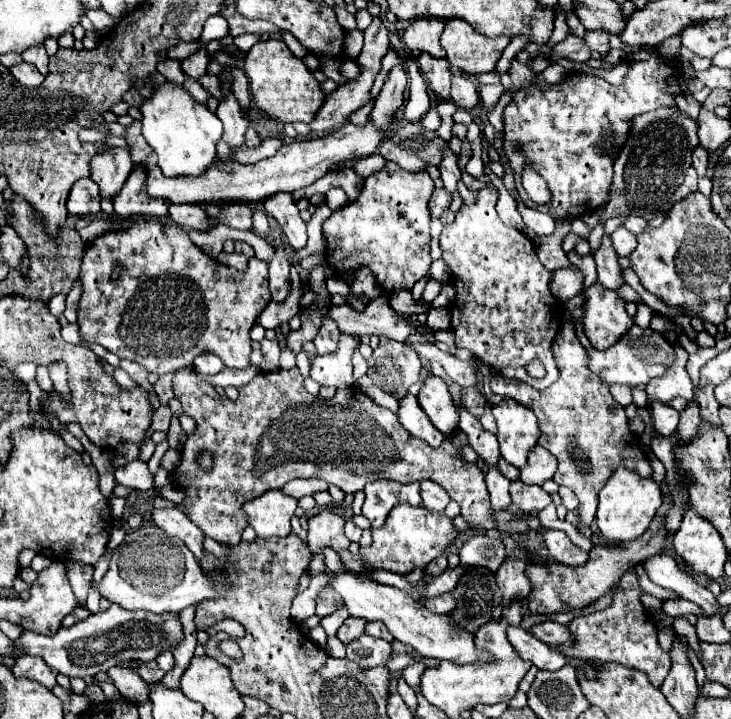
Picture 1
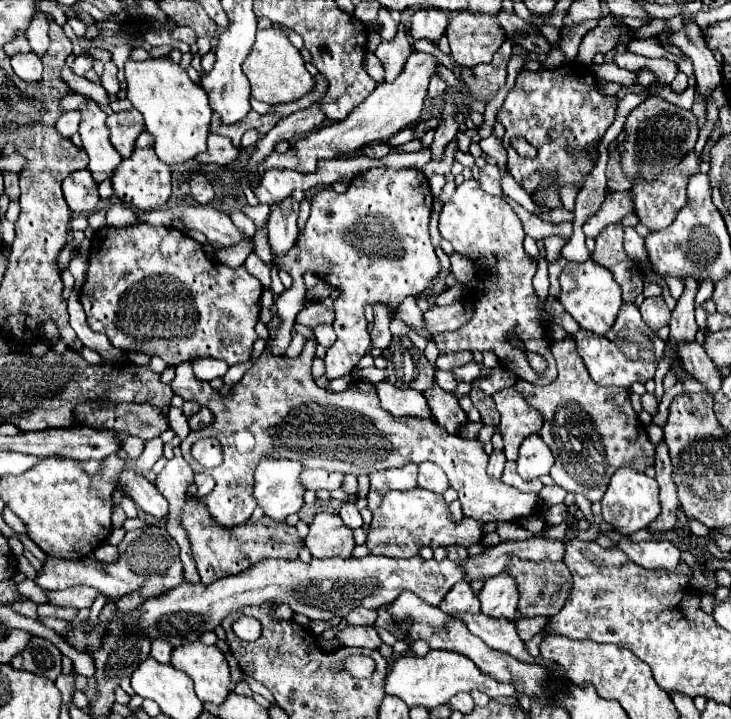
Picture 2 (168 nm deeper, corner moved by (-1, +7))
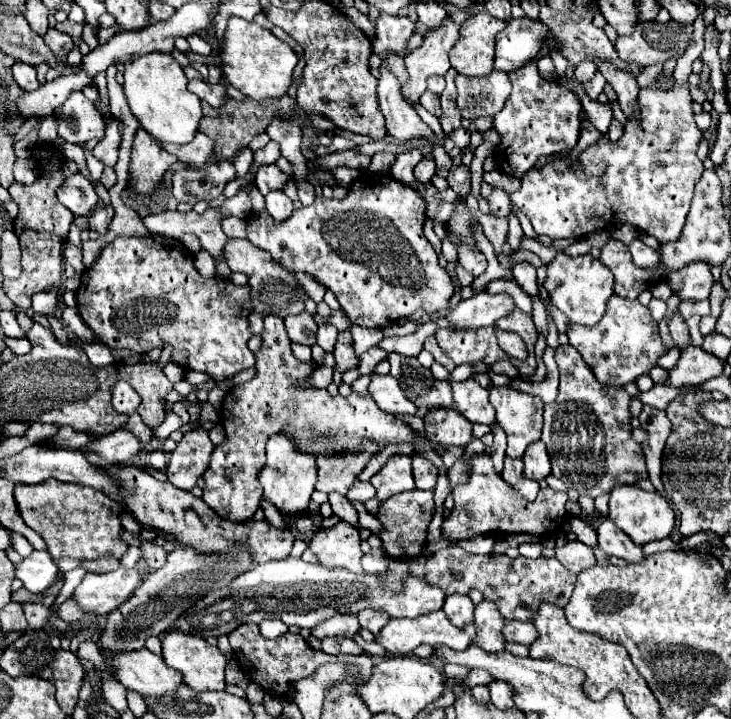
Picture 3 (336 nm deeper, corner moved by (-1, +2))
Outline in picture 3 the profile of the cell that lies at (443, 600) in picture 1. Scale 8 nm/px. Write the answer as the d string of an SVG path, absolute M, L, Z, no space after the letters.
M460 594L448 596L442 610L448 616L448 620L458 628L464 628L474 620L474 604L468 596L460 596Z

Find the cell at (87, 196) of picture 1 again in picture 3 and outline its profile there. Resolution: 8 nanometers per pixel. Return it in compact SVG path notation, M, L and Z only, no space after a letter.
M82 174L68 176L64 184L56 190L56 196L74 216L88 216L98 202L92 184Z

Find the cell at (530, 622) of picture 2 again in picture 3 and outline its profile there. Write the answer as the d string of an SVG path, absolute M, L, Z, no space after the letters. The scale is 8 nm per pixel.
M506 622L502 634L508 642L518 642L524 646L530 646L538 636L532 622Z

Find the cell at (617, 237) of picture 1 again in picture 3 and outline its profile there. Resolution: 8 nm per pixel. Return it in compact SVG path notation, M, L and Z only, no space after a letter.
M632 240L632 244L628 246L628 250L630 250L630 254L632 254L632 260L634 260L634 264L636 266L640 266L640 268L656 268L658 266L658 250L652 250L652 248L648 248L642 240Z

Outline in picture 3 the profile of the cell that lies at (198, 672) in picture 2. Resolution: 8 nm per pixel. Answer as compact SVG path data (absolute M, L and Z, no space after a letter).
M170 628L162 638L162 656L170 668L174 668L182 674L184 684L188 684L190 688L196 688L196 692L226 688L226 684L224 684L226 658L220 654L220 650L216 646L210 646L204 638L200 638L196 634L180 632L178 628Z

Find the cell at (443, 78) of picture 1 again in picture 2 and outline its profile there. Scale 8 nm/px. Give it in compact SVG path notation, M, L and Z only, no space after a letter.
M434 73L430 77L430 87L428 87L428 97L434 99L434 97L442 97L446 93L446 83L438 77L438 73Z

